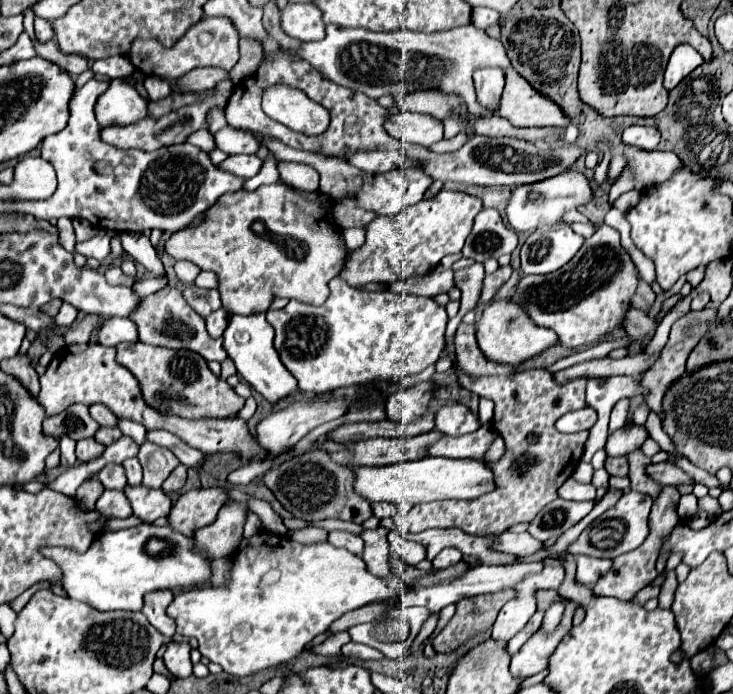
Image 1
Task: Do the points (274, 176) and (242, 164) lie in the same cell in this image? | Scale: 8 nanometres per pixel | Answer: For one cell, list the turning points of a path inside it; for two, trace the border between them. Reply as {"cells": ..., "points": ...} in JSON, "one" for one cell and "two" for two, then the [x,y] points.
{"cells":"two","points":[[245,180],[249,180],[259,173],[259,170],[263,165],[263,160]]}

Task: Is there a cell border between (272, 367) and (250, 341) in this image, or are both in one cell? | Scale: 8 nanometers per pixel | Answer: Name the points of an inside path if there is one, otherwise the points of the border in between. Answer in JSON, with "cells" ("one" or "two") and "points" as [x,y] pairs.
{"cells":"one","points":[[261,355]]}

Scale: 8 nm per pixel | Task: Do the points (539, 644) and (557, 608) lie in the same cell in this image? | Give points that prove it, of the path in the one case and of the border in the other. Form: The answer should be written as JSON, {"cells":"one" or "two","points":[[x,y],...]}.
{"cells":"two","points":[[537,632],[543,632],[543,634],[552,634],[560,626],[560,623],[562,622],[565,606]]}

